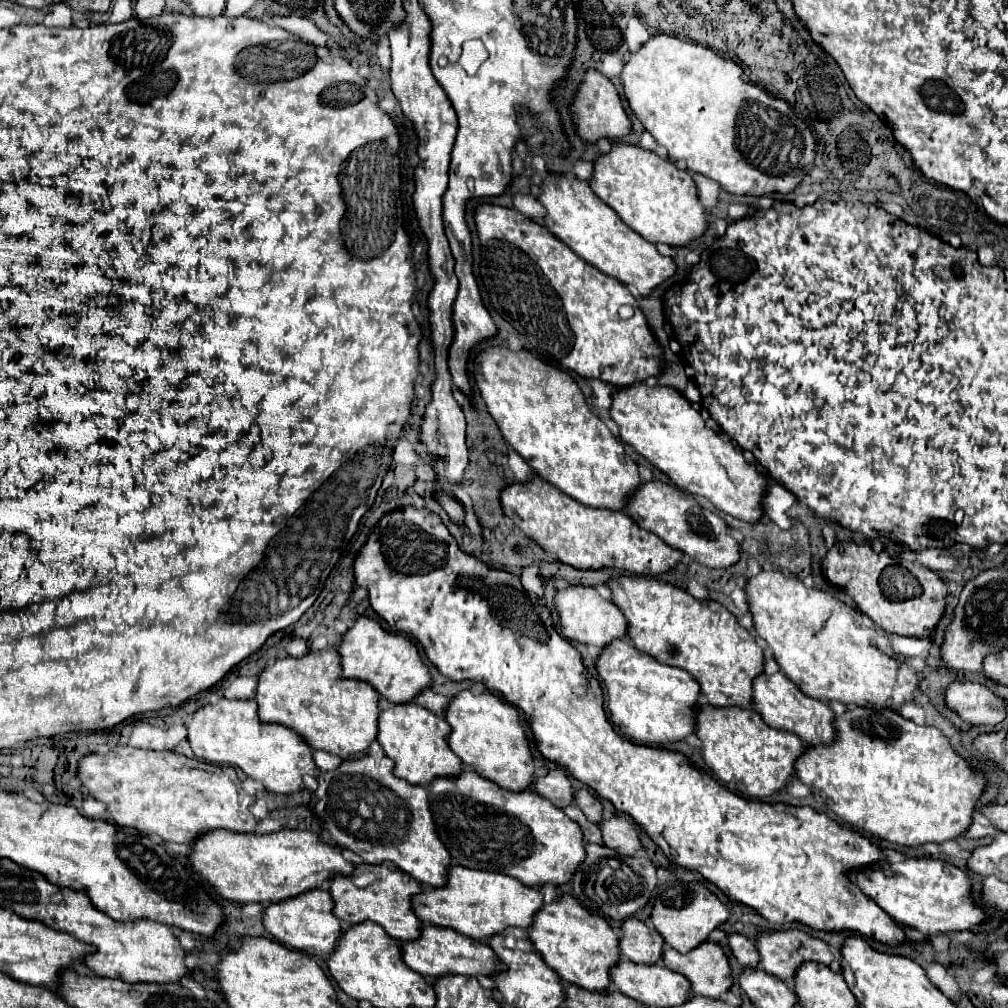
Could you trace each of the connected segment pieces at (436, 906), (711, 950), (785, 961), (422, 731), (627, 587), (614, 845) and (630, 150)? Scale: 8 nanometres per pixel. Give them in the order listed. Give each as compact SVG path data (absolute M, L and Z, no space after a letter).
M451 865L447 869L447 885L443 887L427 887L421 893L411 897L415 915L425 925L441 925L457 929L461 935L473 939L487 939L489 935L503 931L507 925L529 927L533 921L533 913L537 913L543 905L543 895L539 889L527 887L513 877L503 873L489 873L467 869L461 865Z
M703 941L689 953L679 953L671 947L665 947L661 959L667 969L677 971L691 981L695 995L719 999L721 993L733 985L727 955L713 941Z
M801 929L761 931L755 937L755 947L761 955L759 967L779 979L791 979L797 965L805 959L825 965L833 961L827 945Z
M403 703L393 705L379 713L379 727L377 727L377 741L383 747L385 755L395 761L393 775L417 785L431 783L433 777L449 777L461 771L459 757L451 753L447 745L447 733L451 727L447 721L429 709L415 705L415 703Z
M621 575L607 581L613 603L625 615L631 643L659 659L689 671L701 687L701 695L713 707L749 707L753 701L751 683L763 671L763 649L737 619L717 601L695 599L687 591L655 577Z
M623 817L603 819L599 827L603 833L603 843L609 849L615 849L617 853L623 853L623 855L635 855L639 849L643 849L633 825L627 823Z
M613 143L609 153L595 159L589 185L633 231L651 243L661 241L679 247L707 229L705 207L697 199L691 175L671 159L661 159L657 153L645 151L639 145Z

